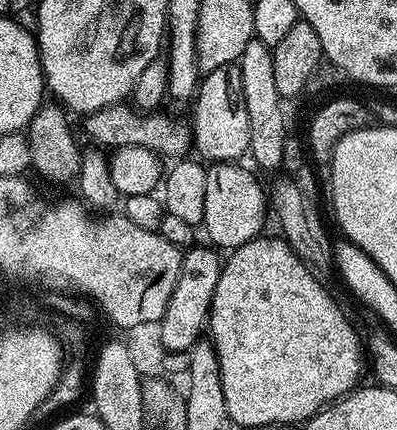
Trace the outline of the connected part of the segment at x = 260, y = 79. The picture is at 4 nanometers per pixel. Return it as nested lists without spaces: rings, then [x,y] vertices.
[[[251,38],[241,52],[238,66],[241,68],[241,84],[245,91],[245,108],[249,111],[249,158],[252,158],[263,170],[279,170],[283,164],[283,149],[289,144],[289,138],[283,131],[284,103],[277,92],[277,79],[273,76],[272,47],[259,38]]]

